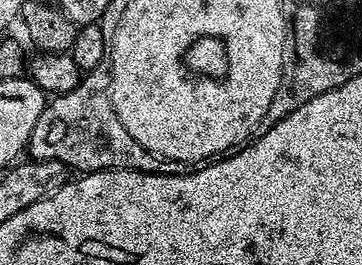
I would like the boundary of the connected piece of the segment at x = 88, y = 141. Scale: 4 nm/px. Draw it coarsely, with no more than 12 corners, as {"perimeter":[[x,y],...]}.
{"perimeter":[[107,62],[49,98],[27,154],[172,175],[118,121]]}

